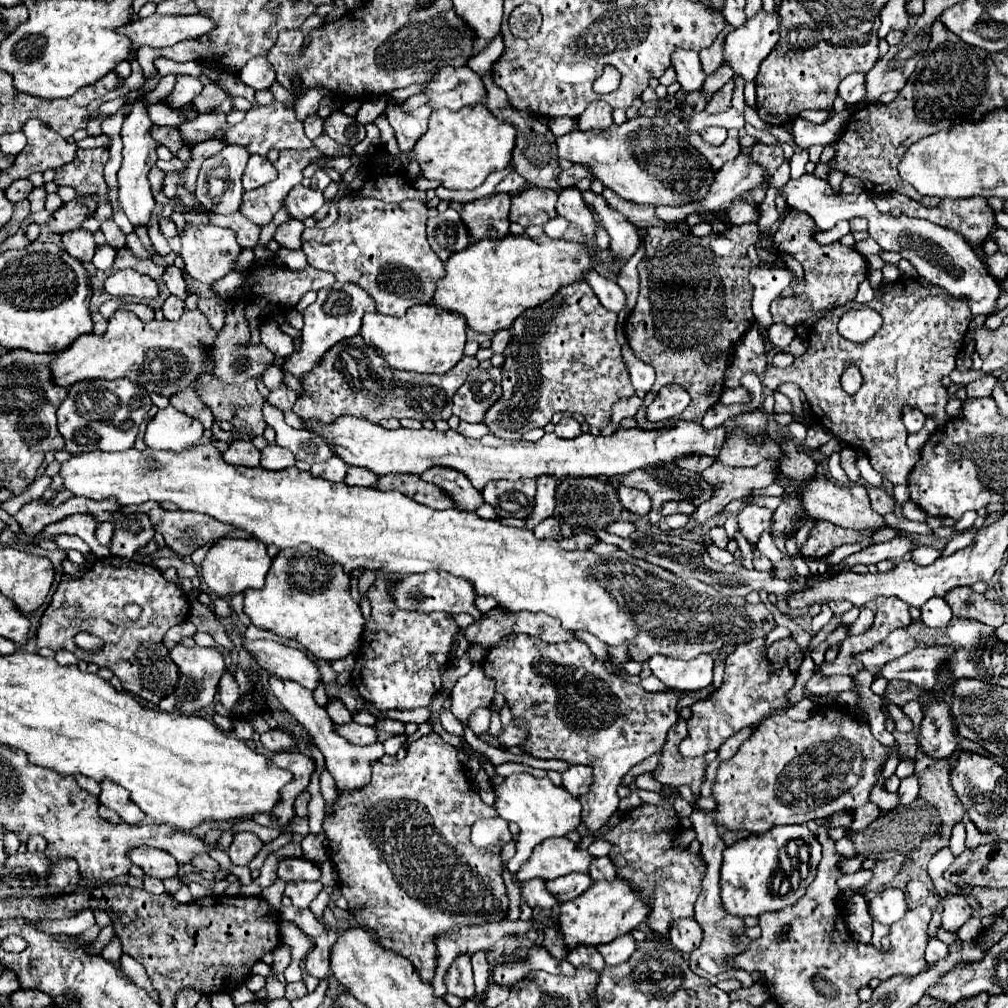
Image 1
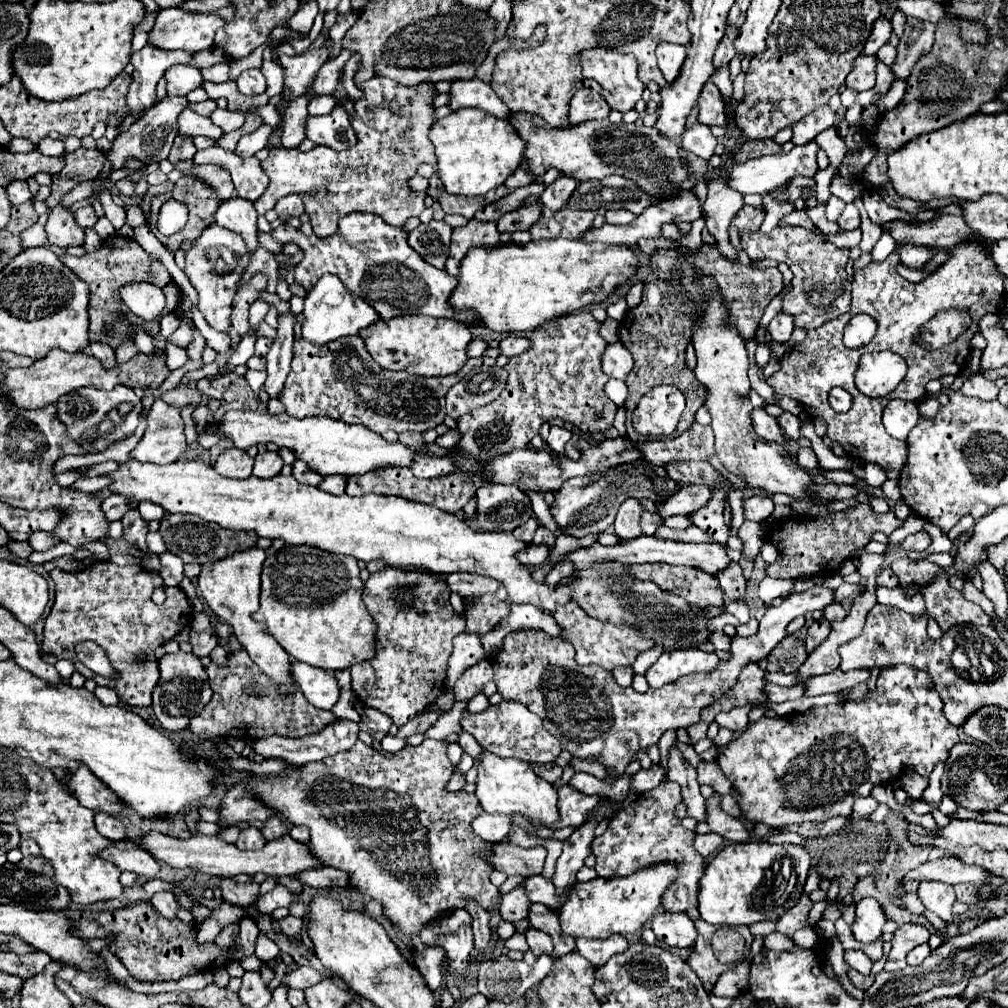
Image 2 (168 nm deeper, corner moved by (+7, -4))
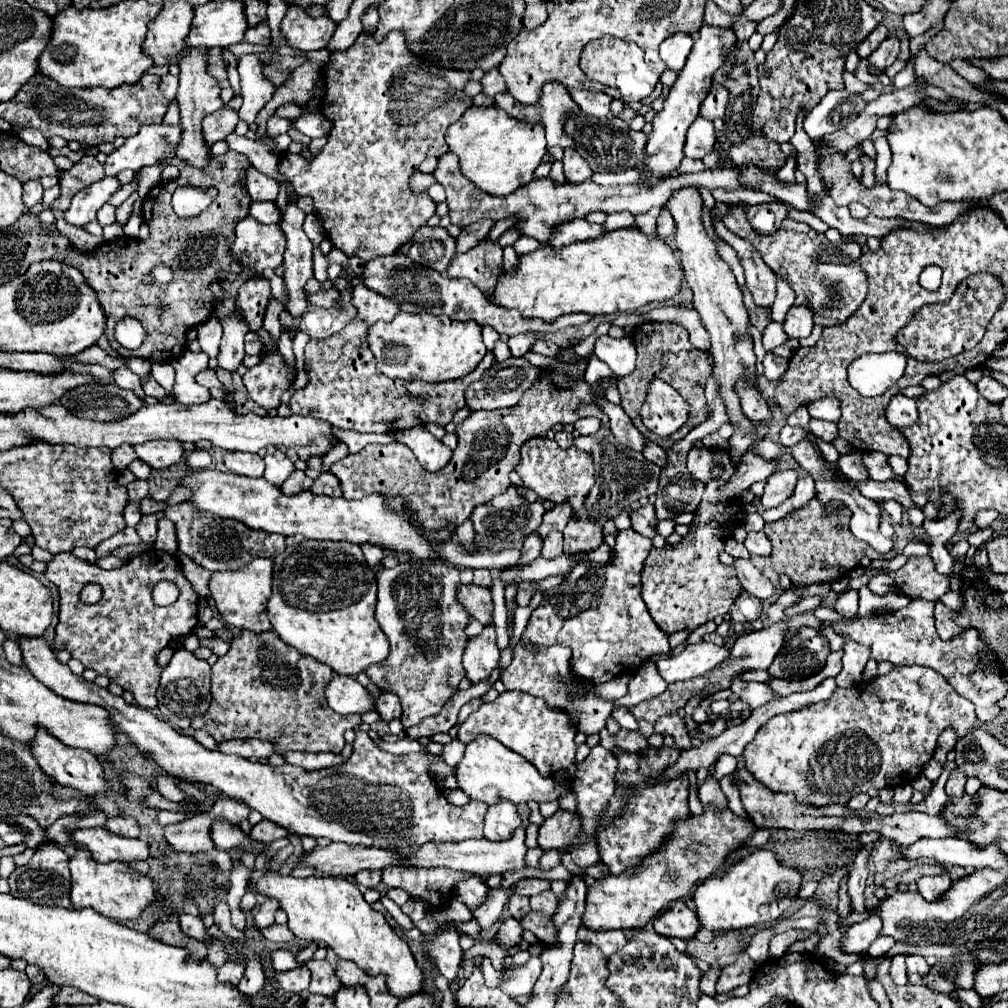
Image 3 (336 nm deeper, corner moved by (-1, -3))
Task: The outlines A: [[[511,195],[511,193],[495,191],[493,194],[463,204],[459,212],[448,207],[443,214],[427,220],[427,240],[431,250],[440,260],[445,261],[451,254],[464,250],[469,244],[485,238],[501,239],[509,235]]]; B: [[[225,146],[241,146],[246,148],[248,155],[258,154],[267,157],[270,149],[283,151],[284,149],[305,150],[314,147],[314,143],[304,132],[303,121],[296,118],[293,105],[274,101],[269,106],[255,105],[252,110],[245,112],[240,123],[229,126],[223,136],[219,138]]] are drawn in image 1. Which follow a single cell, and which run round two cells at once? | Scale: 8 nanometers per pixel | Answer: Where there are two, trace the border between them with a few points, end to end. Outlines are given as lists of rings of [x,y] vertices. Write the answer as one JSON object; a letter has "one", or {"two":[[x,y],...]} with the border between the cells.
{"A":{"two":[[459,212],[459,217],[466,227],[470,243]]},"B":"one"}

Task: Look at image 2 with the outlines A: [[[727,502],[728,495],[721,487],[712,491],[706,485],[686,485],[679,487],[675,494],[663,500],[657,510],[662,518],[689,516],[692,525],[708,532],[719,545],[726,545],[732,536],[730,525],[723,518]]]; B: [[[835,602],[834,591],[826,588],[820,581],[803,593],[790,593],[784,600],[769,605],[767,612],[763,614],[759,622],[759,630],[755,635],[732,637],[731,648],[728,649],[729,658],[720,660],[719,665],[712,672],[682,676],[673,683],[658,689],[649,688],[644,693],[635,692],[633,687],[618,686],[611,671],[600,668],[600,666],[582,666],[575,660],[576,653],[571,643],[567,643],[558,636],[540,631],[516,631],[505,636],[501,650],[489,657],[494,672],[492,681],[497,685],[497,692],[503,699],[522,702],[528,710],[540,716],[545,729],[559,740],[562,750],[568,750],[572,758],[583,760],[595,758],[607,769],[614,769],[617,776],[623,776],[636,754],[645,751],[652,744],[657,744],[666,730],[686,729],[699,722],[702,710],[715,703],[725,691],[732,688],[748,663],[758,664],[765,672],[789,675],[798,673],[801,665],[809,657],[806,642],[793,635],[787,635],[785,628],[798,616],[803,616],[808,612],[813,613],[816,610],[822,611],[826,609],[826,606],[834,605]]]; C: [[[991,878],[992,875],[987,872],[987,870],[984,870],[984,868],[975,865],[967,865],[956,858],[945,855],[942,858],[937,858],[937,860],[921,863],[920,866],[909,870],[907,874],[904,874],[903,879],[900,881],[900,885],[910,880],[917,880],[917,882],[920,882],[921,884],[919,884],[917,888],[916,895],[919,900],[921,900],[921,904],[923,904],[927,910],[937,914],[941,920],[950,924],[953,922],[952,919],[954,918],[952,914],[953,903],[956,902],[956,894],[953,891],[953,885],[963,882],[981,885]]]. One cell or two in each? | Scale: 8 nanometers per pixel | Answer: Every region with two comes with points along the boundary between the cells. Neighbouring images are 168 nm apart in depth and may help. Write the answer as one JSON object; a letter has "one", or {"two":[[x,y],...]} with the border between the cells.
{"A":{"two":[[712,491],[708,500],[688,515]]},"B":{"two":[[788,635],[772,650],[758,663]]},"C":{"two":[[920,882],[924,880],[937,880],[952,885]]}}

